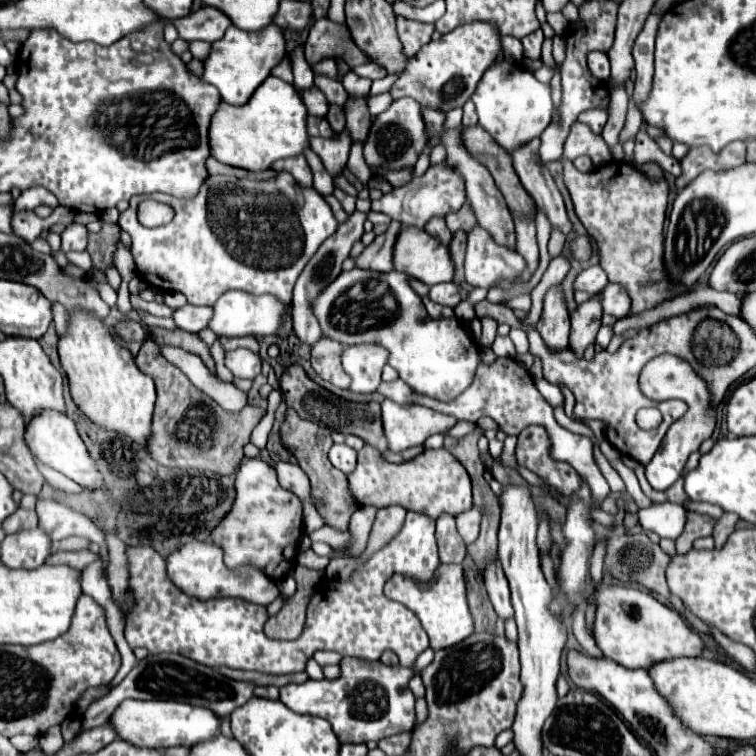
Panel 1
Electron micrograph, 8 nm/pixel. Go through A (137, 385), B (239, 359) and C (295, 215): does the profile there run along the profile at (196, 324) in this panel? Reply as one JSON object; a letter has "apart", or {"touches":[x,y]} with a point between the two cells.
{"A":"apart","B":"apart","C":{"touches":[199,305]}}

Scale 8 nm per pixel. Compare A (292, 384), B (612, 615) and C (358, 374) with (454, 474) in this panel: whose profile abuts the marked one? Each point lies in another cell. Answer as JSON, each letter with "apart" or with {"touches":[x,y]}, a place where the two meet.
{"A":{"touches":[376,447]},"B":"apart","C":"apart"}

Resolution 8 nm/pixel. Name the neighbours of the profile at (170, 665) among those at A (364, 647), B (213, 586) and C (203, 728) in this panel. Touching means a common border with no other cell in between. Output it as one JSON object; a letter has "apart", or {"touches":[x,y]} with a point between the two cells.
{"A":{"touches":[186,657]},"B":"apart","C":{"touches":[166,699]}}

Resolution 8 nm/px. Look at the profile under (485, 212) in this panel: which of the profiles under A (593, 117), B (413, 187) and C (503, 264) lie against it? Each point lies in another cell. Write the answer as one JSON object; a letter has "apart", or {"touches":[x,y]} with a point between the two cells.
{"A":"apart","B":{"touches":[461,176]},"C":{"touches":[495,240]}}

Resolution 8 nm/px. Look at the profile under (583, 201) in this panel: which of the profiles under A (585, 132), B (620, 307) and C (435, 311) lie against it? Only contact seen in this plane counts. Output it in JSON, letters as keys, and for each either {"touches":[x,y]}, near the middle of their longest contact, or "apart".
{"A":{"touches":[605,164]},"B":{"touches":[626,291]},"C":"apart"}

